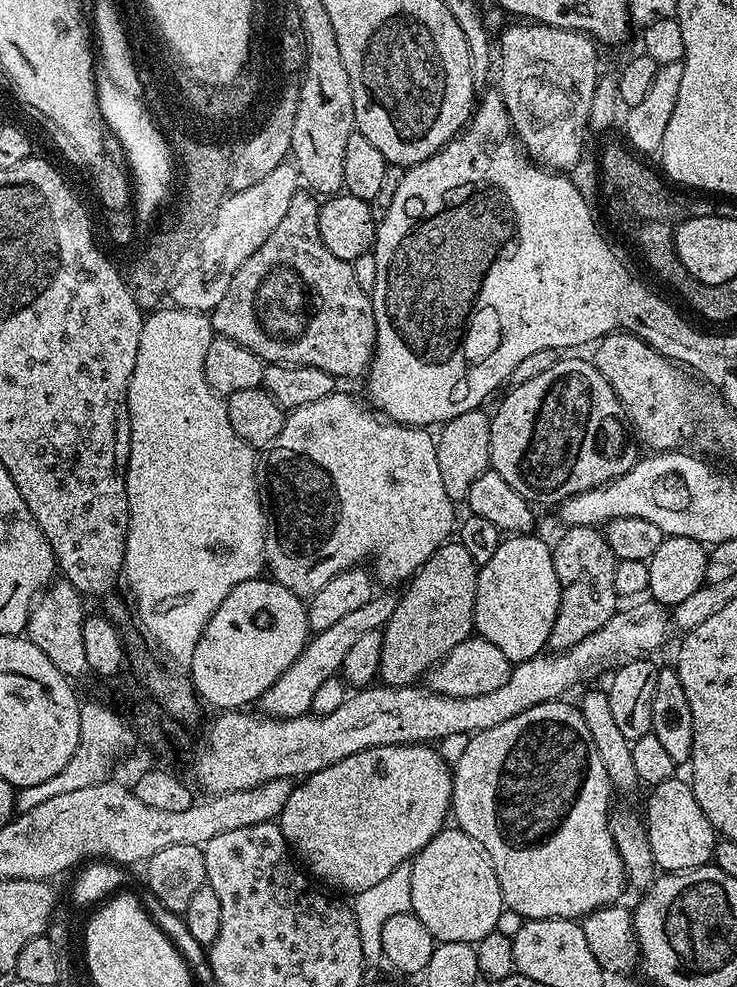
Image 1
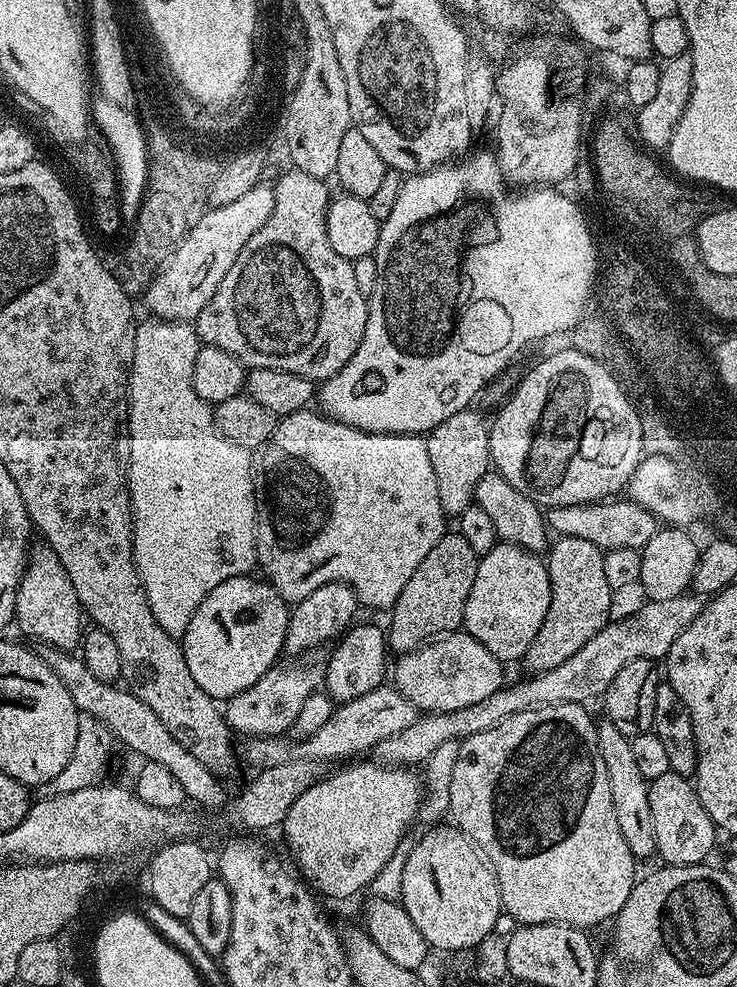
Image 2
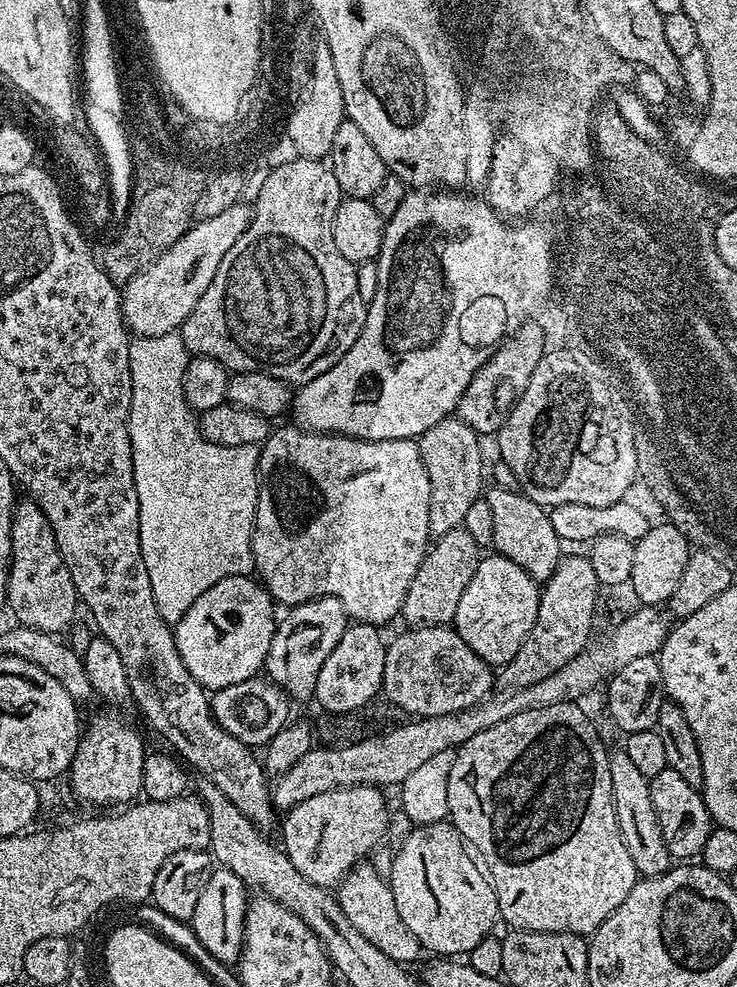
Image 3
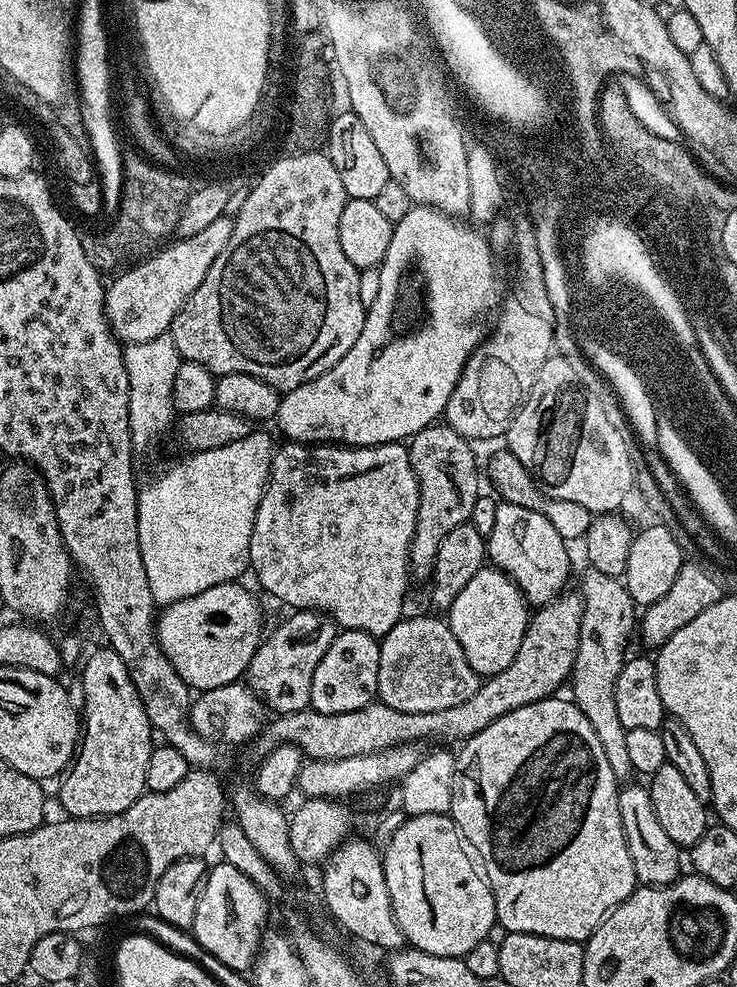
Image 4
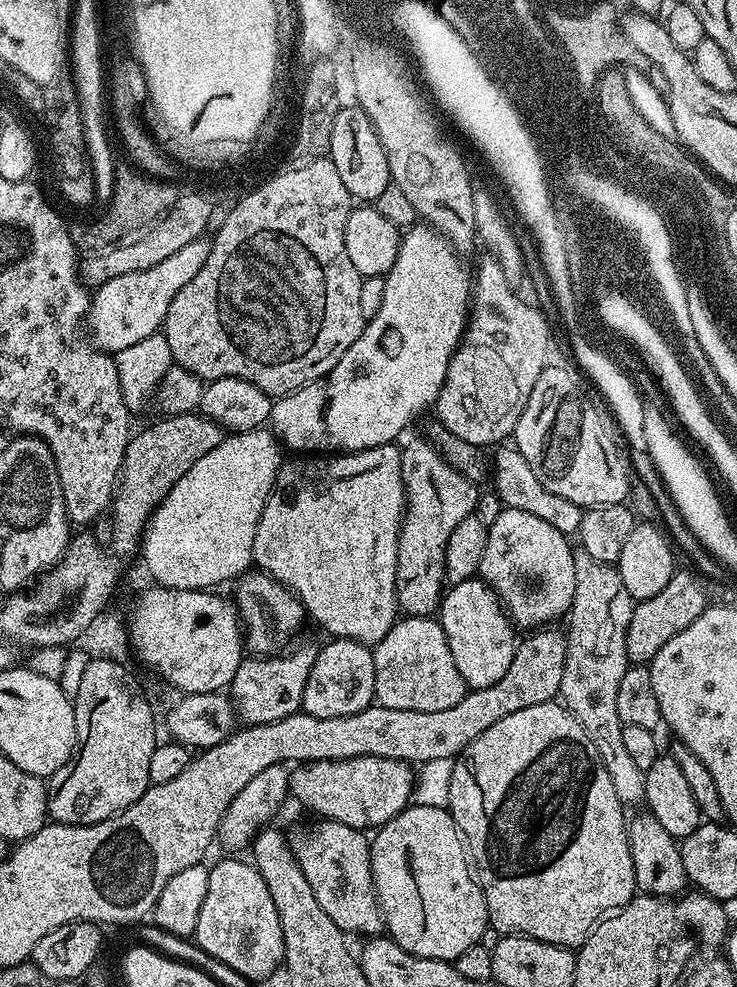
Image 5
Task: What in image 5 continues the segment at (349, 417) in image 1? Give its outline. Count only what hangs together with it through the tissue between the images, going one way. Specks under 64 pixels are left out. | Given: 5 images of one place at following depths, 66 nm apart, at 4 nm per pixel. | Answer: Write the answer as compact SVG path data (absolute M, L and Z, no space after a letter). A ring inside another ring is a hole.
M395 443L383 444L367 448L361 452L346 452L343 454L300 454L296 460L288 460L276 469L276 481L268 495L266 506L262 510L262 518L258 518L258 530L254 534L254 550L252 558L255 567L261 572L273 576L280 583L292 589L292 592L304 605L305 613L312 616L325 628L332 638L342 640L356 640L360 644L374 646L382 638L386 638L388 631L398 619L398 605L396 602L396 563L398 562L398 534L400 520L404 517L404 483L402 482L402 462L400 448Z

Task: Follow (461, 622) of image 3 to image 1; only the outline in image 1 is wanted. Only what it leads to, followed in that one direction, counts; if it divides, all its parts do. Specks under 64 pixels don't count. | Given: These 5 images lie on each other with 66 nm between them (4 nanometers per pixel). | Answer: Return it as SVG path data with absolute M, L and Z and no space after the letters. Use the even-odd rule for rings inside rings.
M512 534L501 539L494 558L479 569L476 578L476 597L474 598L475 635L486 642L494 642L502 654L512 661L513 665L526 662L530 658L541 655L548 648L550 630L554 626L554 618L560 605L560 583L554 570L552 548L544 540L539 540L536 534Z

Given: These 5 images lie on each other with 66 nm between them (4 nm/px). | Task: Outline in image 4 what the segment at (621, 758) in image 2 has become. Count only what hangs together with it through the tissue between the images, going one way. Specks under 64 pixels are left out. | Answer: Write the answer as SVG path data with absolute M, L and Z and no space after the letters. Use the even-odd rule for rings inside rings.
M643 783L623 785L620 788L618 814L622 818L622 830L626 838L626 846L630 850L630 862L634 862L637 885L659 886L672 884L680 879L682 850L666 834L662 822L658 822L658 814L654 814L654 802L650 802L650 794Z

